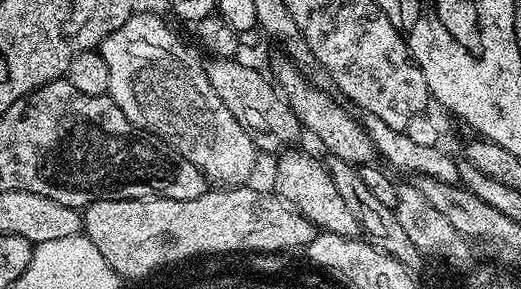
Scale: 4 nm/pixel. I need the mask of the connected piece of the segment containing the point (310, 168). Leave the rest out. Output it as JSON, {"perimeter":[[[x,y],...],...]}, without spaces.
{"perimeter":[[[290,148],[276,162],[277,171],[273,174],[272,189],[304,218],[311,220],[318,231],[348,238],[356,238],[361,234],[361,225],[355,216],[351,216],[351,208],[347,208],[346,201],[335,190],[335,180],[331,180],[328,165],[322,159],[320,162],[319,159],[304,154],[301,148]]]}

